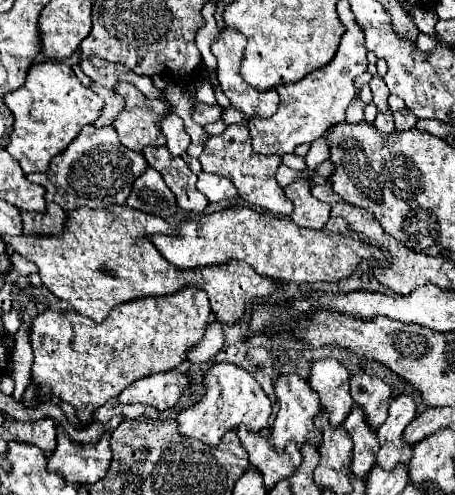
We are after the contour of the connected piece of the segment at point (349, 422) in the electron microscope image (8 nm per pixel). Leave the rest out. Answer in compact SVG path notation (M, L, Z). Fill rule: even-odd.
M358 406L352 408L350 416L344 420L344 428L350 432L352 438L352 472L360 478L364 478L370 468L376 462L376 452L378 452L378 434L366 426L366 418L362 418L362 410Z

